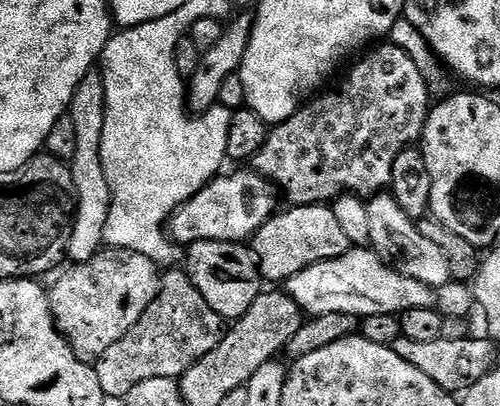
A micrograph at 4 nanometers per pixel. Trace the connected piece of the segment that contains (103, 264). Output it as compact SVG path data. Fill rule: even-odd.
M107 247L106 252L98 250L93 253L91 260L86 260L83 264L74 264L58 281L54 288L49 289L50 309L54 315L54 325L58 327L61 336L66 337L66 341L74 347L74 351L79 353L83 360L96 362L104 354L104 350L116 346L136 322L152 306L152 302L158 296L158 291L162 285L159 265L153 264L144 254L136 254L132 250L123 248Z

